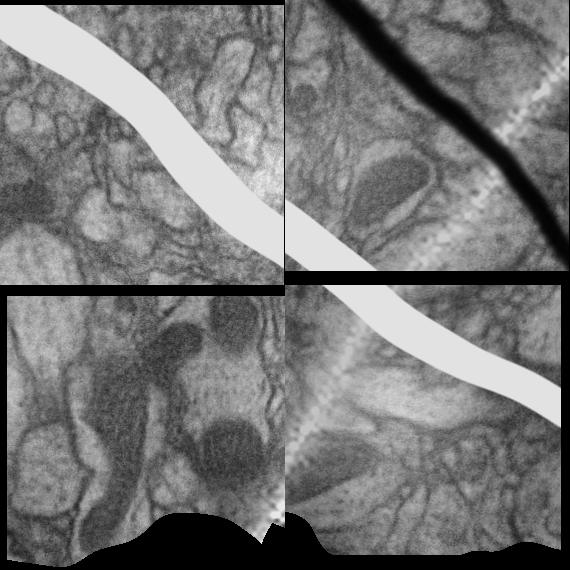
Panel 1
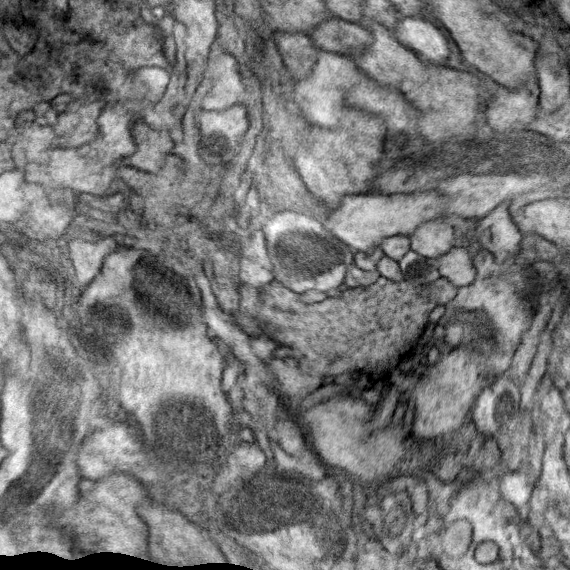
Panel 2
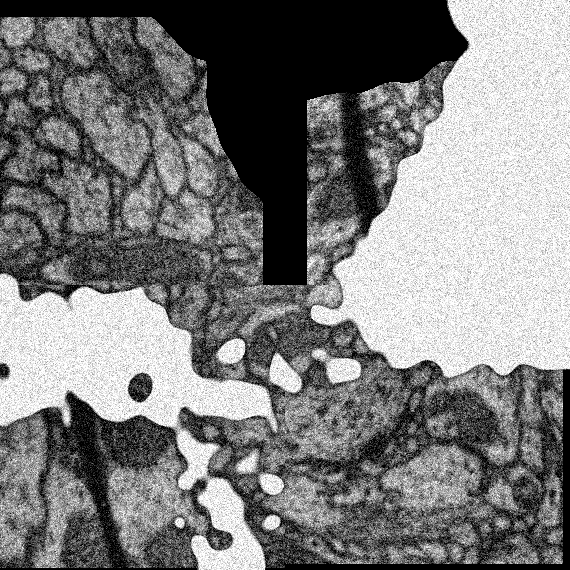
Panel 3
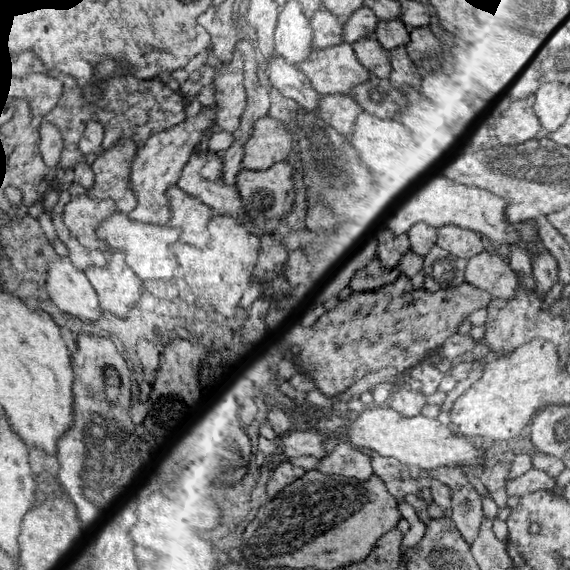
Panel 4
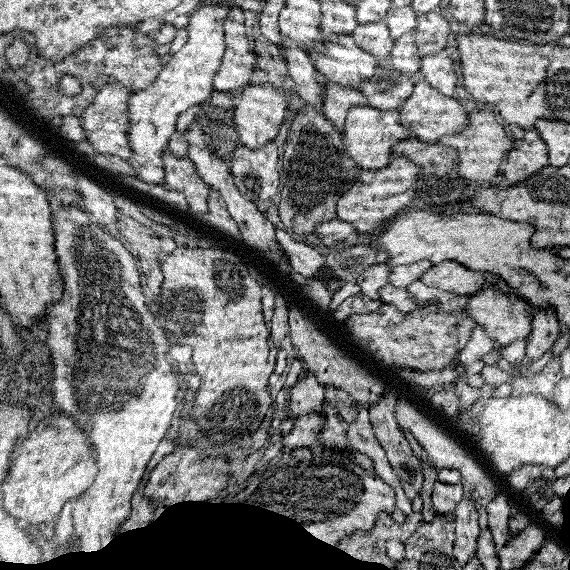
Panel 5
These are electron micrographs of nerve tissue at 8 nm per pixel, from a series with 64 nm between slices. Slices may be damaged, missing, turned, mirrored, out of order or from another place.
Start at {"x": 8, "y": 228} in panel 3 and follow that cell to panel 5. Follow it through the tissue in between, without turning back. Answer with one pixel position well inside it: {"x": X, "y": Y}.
{"x": 374, "y": 199}

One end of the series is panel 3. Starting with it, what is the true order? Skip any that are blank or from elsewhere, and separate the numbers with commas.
3, 2, 1, 4, 5

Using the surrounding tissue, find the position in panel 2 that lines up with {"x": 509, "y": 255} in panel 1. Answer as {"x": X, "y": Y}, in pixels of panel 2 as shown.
{"x": 413, "y": 331}

